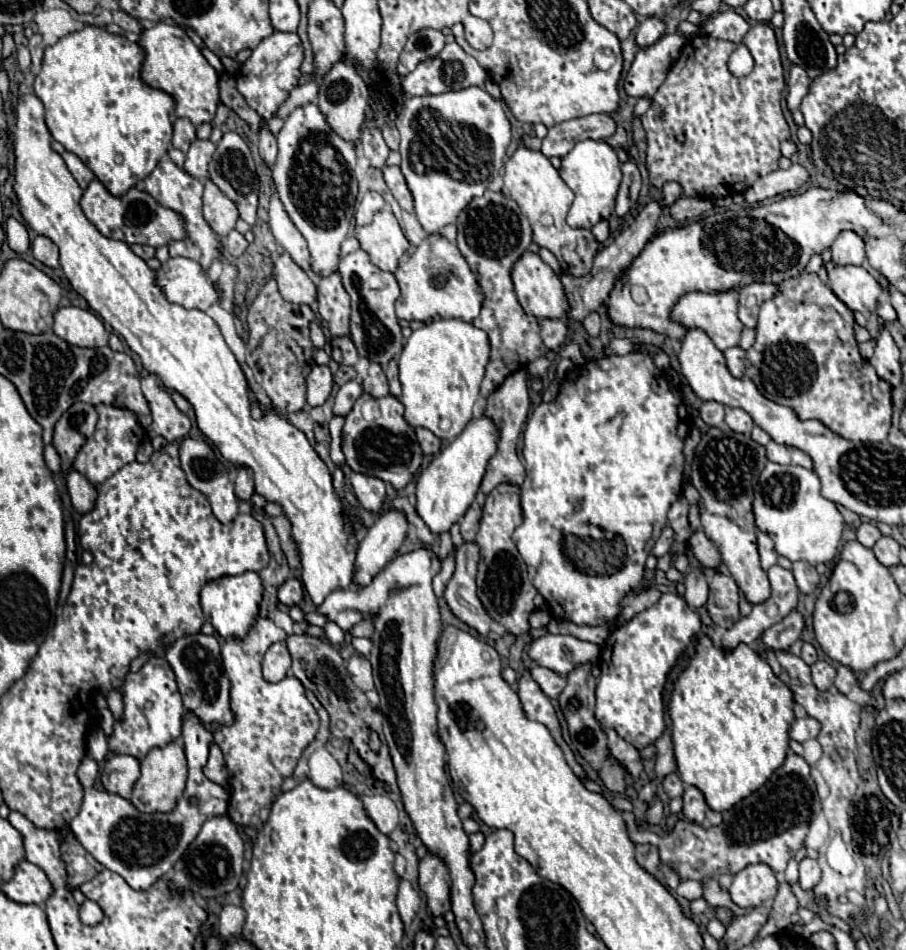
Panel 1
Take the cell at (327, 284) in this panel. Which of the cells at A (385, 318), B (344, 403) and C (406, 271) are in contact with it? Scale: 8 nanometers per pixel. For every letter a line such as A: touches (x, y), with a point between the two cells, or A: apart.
A: touches (348, 297)
B: apart
C: apart

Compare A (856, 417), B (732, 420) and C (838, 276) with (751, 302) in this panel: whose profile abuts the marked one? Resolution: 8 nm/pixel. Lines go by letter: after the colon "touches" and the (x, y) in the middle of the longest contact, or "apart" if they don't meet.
A: touches (761, 305)
B: apart
C: apart

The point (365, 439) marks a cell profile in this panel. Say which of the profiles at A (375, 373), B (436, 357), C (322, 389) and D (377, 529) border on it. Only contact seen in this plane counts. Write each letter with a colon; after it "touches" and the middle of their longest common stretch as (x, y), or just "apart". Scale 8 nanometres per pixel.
A: touches (374, 396)
B: touches (403, 414)
C: apart
D: apart

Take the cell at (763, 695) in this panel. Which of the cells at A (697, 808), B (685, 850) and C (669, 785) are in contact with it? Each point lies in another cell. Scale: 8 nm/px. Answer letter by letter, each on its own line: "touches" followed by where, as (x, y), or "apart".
A: touches (701, 792)
B: touches (758, 788)
C: touches (680, 778)

